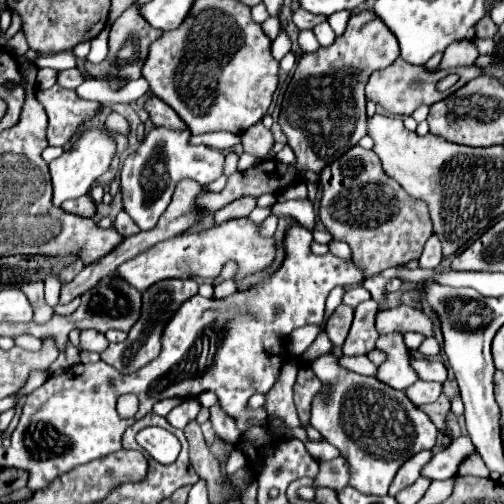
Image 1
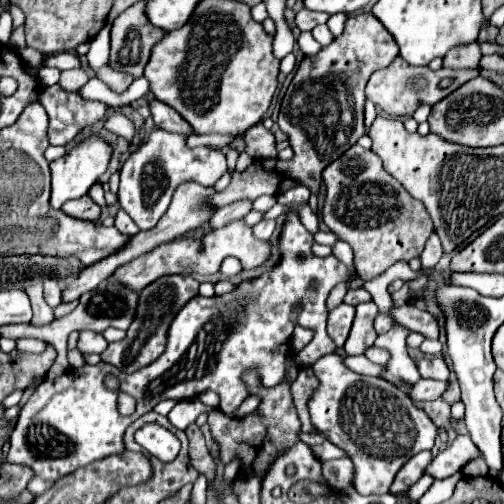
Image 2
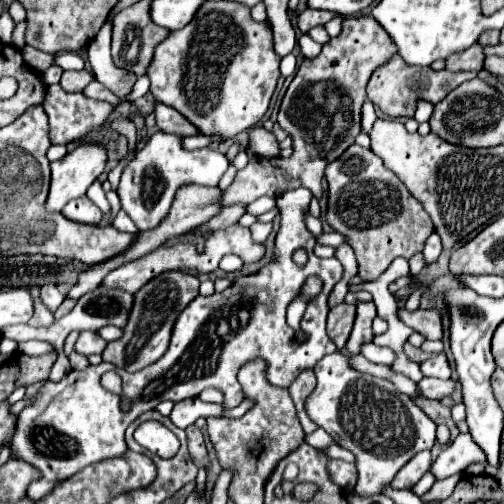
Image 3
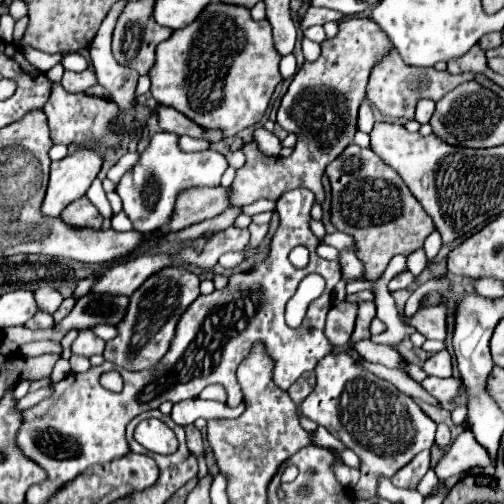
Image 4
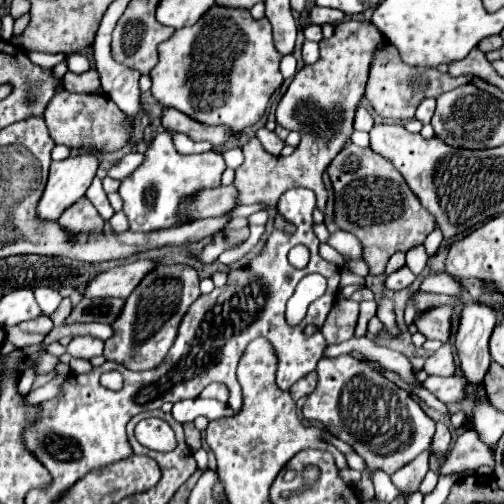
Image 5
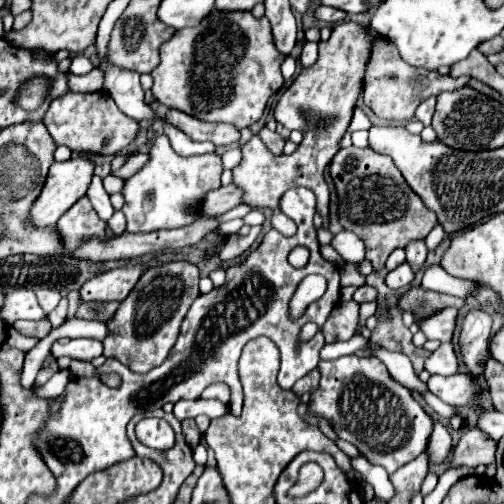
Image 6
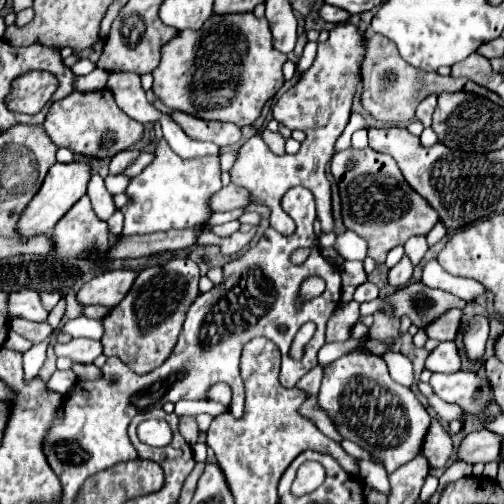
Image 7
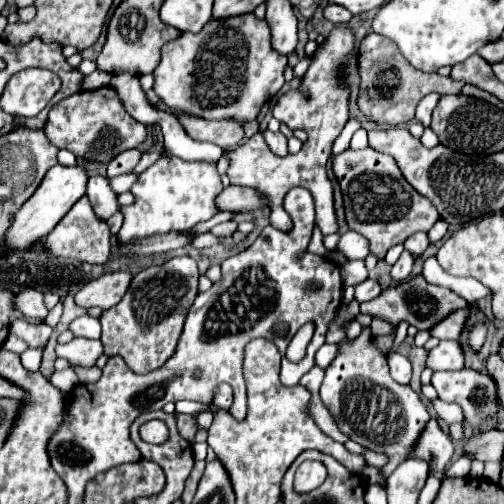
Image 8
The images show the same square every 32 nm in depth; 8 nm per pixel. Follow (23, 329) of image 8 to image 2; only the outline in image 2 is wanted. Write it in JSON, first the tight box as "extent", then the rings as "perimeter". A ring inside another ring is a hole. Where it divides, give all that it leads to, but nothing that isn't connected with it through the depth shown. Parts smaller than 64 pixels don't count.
{"extent":[24,284,54,326],"perimeter":[[[34,284],[34,286],[28,286],[24,290],[30,298],[31,306],[33,309],[33,317],[31,324],[35,326],[46,325],[52,322],[54,319],[53,309],[48,306],[44,296],[42,296],[42,284]]]}

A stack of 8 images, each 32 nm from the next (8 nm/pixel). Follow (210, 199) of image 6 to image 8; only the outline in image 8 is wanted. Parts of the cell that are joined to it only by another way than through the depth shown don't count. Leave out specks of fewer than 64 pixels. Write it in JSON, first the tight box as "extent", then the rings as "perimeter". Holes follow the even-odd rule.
{"extent":[216,184,266,212],"perimeter":[[[230,184],[216,196],[216,208],[220,210],[248,212],[260,206],[266,206],[266,204],[264,200],[260,200],[260,196],[256,196],[256,192],[252,192],[252,188],[240,188],[240,186]]]}

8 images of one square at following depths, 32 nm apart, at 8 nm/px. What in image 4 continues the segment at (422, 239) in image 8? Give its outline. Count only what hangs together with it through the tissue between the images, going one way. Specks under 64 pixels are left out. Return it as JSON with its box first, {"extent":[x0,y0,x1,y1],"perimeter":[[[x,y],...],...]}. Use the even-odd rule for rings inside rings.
{"extent":[408,250,428,276],"perimeter":[[[416,250],[414,254],[408,256],[408,270],[410,270],[414,276],[420,276],[426,266],[428,266],[428,260],[426,260],[424,250]]]}

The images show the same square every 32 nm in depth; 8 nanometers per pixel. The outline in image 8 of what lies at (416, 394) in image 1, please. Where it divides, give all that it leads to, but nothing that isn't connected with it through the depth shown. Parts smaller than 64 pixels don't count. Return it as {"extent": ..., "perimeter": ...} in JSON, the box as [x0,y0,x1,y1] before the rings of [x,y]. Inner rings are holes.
{"extent":[430,368,496,426],"perimeter":[[[468,368],[456,372],[434,372],[430,382],[438,398],[456,402],[472,426],[480,426],[496,416],[496,384],[492,378]]]}

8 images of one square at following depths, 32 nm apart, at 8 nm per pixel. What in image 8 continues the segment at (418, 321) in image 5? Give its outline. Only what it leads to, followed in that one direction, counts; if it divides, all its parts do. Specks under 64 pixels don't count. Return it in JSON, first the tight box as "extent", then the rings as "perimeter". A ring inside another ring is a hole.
{"extent":[430,310,468,340],"perimeter":[[[466,310],[450,312],[444,320],[430,328],[430,336],[436,336],[438,340],[458,340],[466,326],[466,316],[468,316]]]}

